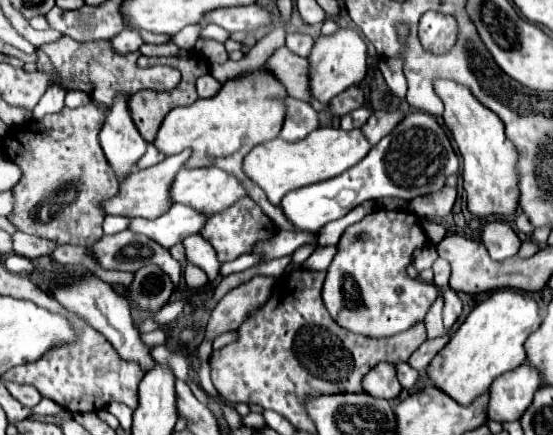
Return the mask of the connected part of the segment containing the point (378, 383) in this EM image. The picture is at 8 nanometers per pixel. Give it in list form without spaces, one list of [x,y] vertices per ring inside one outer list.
[[[377,363],[363,381],[363,389],[381,399],[397,399],[401,393],[401,385],[397,381],[397,365],[395,363]]]

